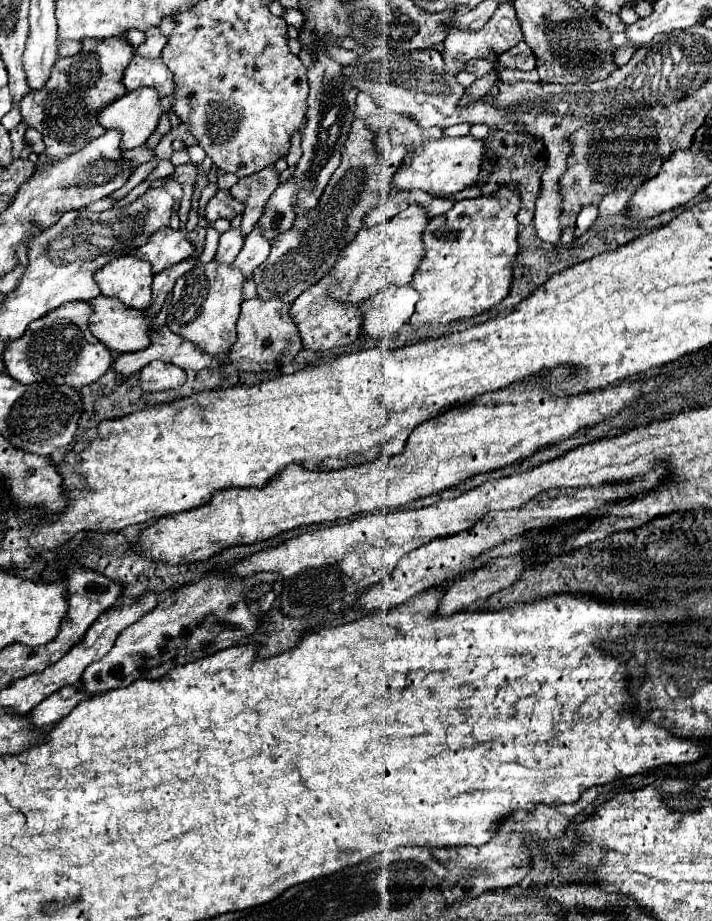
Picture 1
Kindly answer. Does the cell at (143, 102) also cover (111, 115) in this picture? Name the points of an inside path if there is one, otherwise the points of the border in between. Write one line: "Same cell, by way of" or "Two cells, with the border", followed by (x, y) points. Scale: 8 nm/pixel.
Same cell, by way of (127, 116)

